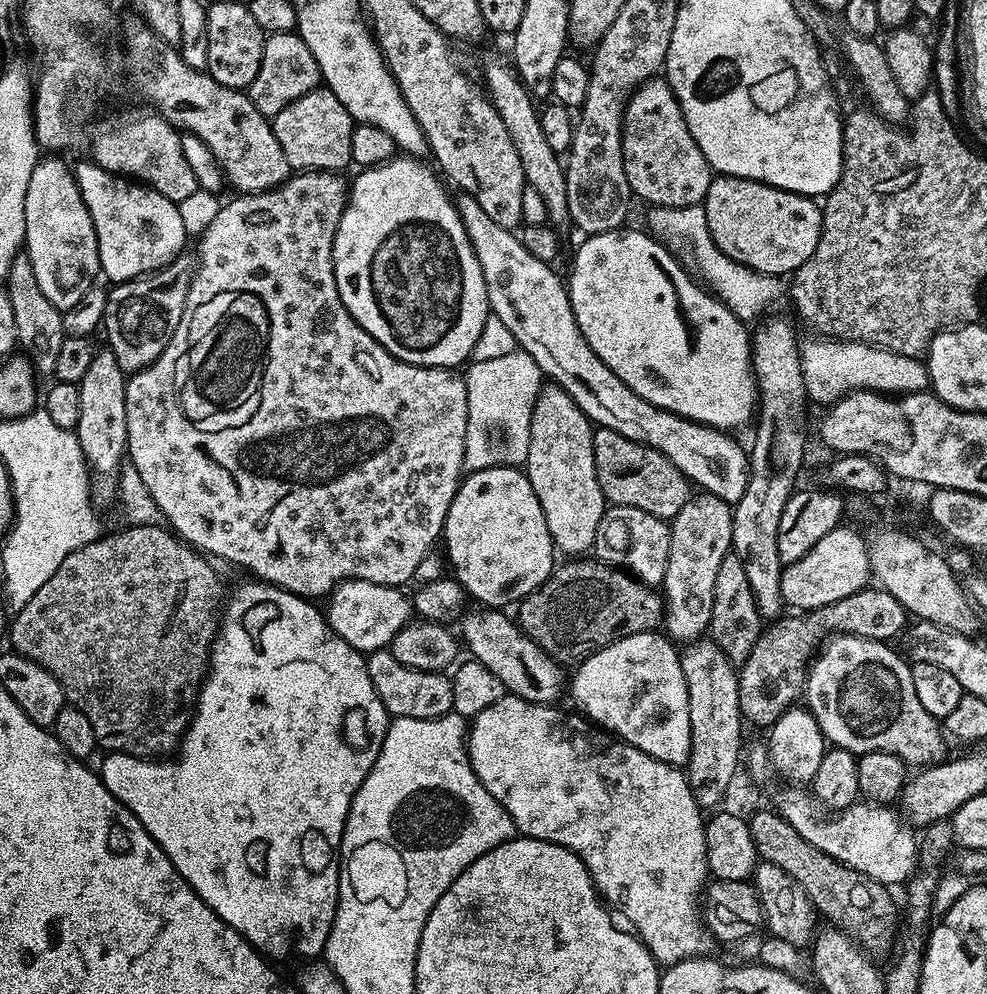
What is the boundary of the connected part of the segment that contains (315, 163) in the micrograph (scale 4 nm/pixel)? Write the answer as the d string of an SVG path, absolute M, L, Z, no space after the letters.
M323 86L310 94L302 94L286 110L271 117L274 138L278 138L278 146L282 146L282 154L286 154L289 169L296 172L340 172L352 164L350 154L350 138L354 121L346 106L334 98L334 94Z

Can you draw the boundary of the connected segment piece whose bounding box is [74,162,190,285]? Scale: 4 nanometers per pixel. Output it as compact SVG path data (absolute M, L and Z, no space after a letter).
M91 162L75 165L74 175L82 202L86 202L94 222L100 271L112 279L113 285L157 272L185 251L184 243L189 243L190 237L186 226L182 226L177 201L158 194L158 190L147 184L117 176L115 172L107 172Z

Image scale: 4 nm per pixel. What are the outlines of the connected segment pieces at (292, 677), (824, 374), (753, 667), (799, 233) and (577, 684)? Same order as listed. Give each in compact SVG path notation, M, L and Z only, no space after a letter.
M263 582L251 583L244 584L241 588L234 589L233 592L231 589L230 595L223 605L218 635L212 643L212 655L208 666L208 675L204 677L204 682L200 686L200 697L196 699L196 711L192 714L192 721L188 723L188 729L184 731L184 738L180 741L178 749L178 757L180 756L180 760L172 760L176 758L141 758L139 756L128 756L124 752L114 752L105 755L104 765L98 768L98 775L110 790L110 794L114 794L114 798L121 800L139 818L144 829L160 843L161 850L168 855L170 862L176 867L176 872L182 874L182 878L188 881L192 889L214 909L218 914L218 918L225 920L230 928L241 932L257 952L263 954L265 957L271 958L273 961L280 960L283 956L308 956L304 958L316 958L324 951L324 947L328 941L328 935L332 929L332 923L336 917L336 905L340 902L340 870L342 867L340 862L340 839L344 833L344 823L348 817L348 811L352 805L354 794L358 794L358 786L362 786L366 774L370 774L370 770L378 758L378 750L382 750L382 742L386 738L386 730L388 729L390 717L386 706L382 706L382 698L378 698L378 694L374 690L374 682L370 682L368 662L365 653L359 652L357 648L350 646L350 642L343 640L328 625L327 615L323 611L312 612L313 601L311 599L296 596L293 592L287 592L281 588L275 588L272 584Z
M812 338L800 350L804 385L808 391L809 401L831 406L849 392L882 392L885 394L907 394L923 392L929 387L928 366L923 359L915 356L903 356L885 348L876 348L873 344L857 344L855 340L834 340L831 338Z
M869 586L850 594L850 598L830 602L830 606L814 608L803 614L788 614L769 623L738 670L741 717L747 723L767 729L787 708L793 707L806 687L808 665L814 650L821 647L825 638L843 634L892 642L900 631L900 635L905 631L909 620L909 613L905 612L902 602L898 602L894 594L879 586Z
M713 175L703 202L714 244L723 245L738 263L767 276L787 277L814 254L824 214L811 196L800 196L757 180Z
M659 631L630 634L600 648L579 661L576 673L571 673L570 696L572 692L575 711L662 762L687 765L690 694L686 694L686 674L682 674L680 657L677 645Z

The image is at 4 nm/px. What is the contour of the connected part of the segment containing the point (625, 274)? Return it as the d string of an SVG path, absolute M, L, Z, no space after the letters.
M621 226L615 232L603 232L597 236L581 239L584 241L581 242L580 249L577 250L576 257L572 260L572 269L569 270L568 276L566 272L566 287L574 310L574 318L586 342L594 350L594 354L598 354L598 358L602 358L602 362L606 362L606 366L610 366L610 370L614 370L614 374L618 374L618 378L622 378L622 382L626 382L626 386L634 390L634 394L638 394L641 400L650 402L656 408L721 430L733 430L732 428L740 428L748 423L751 425L758 408L758 387L756 374L752 371L752 341L749 329L744 329L747 328L745 321L738 319L721 300L717 300L715 295L705 291L695 279L692 281L688 277L689 269L655 236L644 230L635 232L634 229L628 227Z

